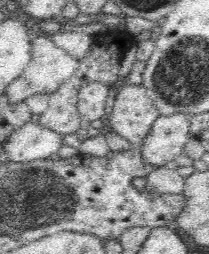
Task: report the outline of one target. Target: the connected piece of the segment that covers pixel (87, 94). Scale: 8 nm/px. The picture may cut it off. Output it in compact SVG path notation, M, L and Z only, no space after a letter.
M96 81L84 85L78 91L77 111L80 118L86 122L100 120L106 111L106 99L108 99L109 86Z

